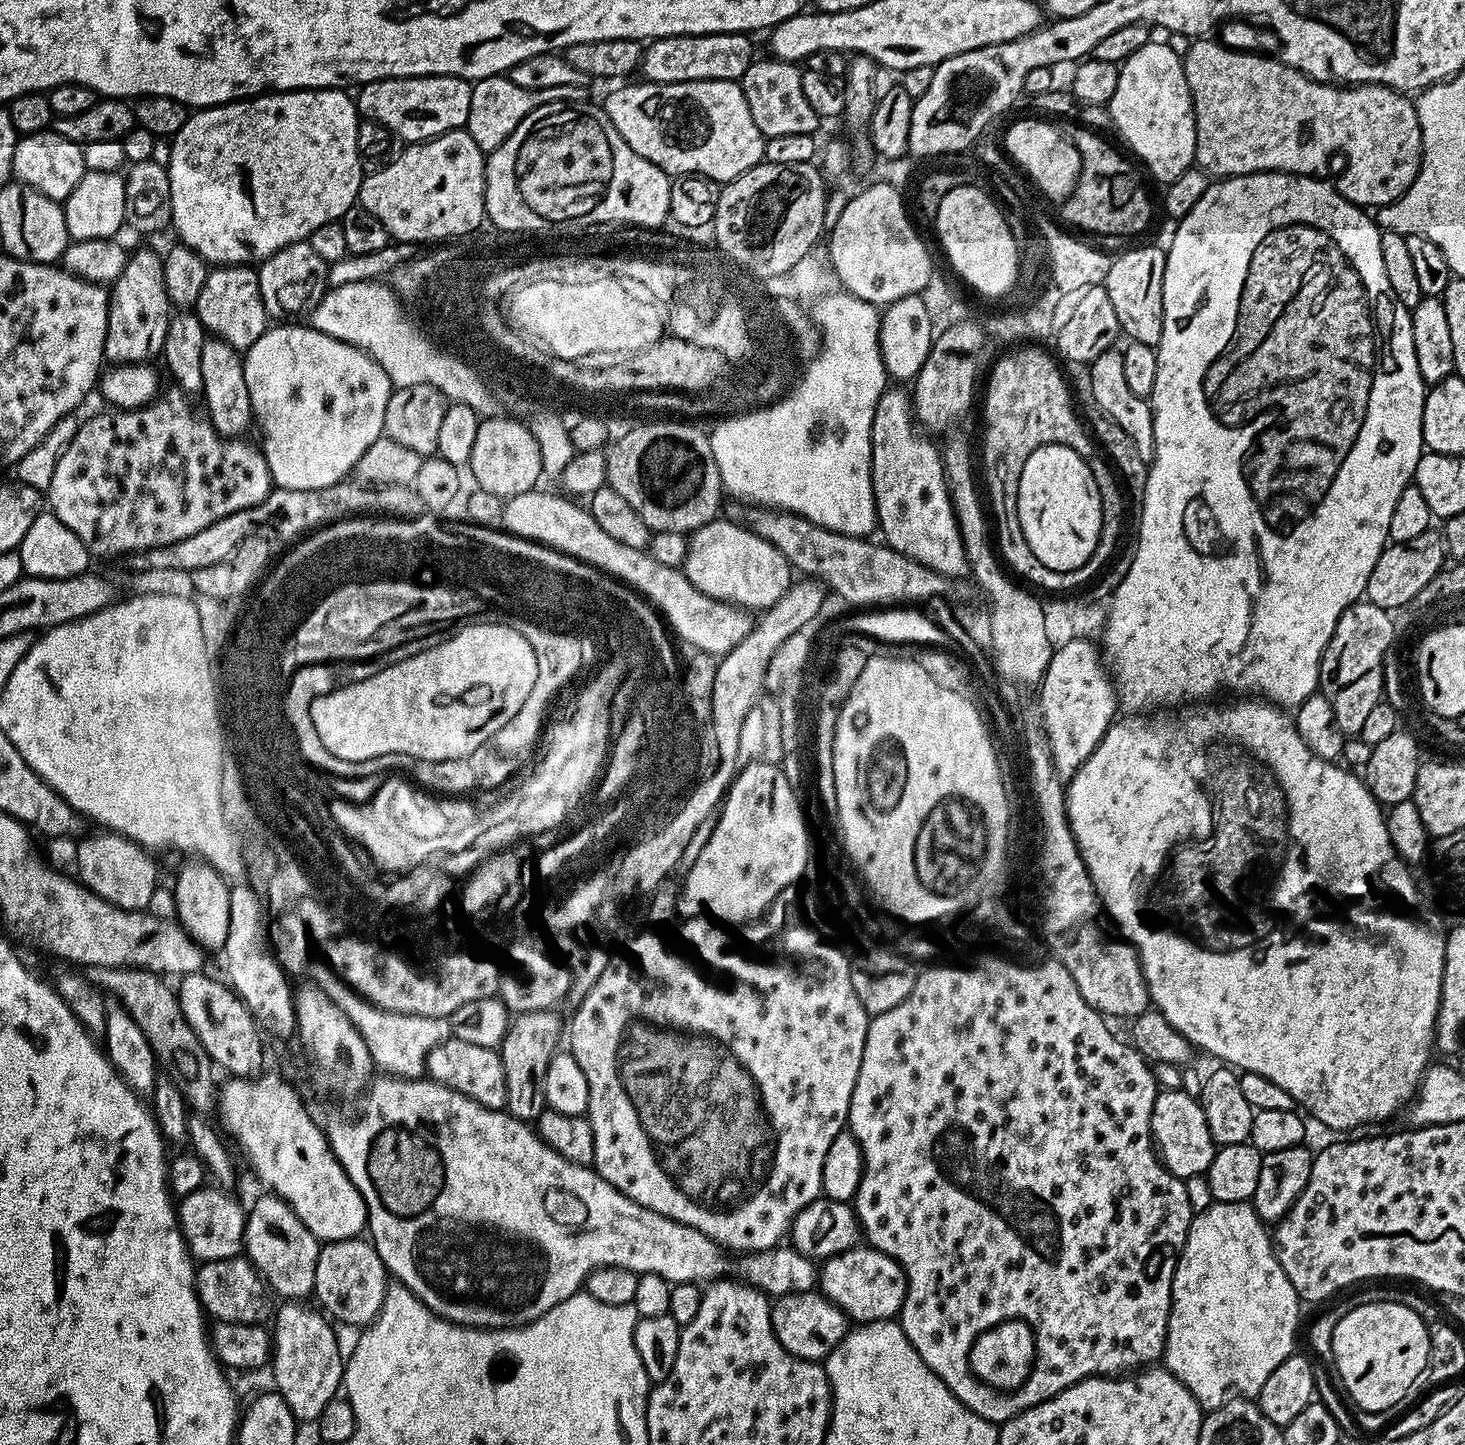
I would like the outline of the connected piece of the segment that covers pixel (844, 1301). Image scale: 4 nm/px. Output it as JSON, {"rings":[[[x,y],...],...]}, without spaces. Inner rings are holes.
{"rings":[[[857,1246],[823,1261],[818,1268],[819,1291],[856,1324],[869,1324],[899,1317],[906,1298],[908,1279],[894,1258],[867,1246]]]}

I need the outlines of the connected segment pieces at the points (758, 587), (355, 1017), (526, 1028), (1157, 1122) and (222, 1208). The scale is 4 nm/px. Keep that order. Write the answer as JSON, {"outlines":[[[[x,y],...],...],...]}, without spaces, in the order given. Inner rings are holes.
{"outlines":[[[[727,518],[711,520],[687,537],[688,553],[682,570],[702,594],[745,610],[767,610],[794,582],[794,569],[770,542]]],[[[321,966],[312,972],[315,987],[324,991],[350,1018],[350,1022],[358,1030],[366,1042],[366,1050],[370,1050],[370,1058],[373,1065],[381,1073],[395,1076],[402,1080],[414,1080],[423,1077],[426,1072],[426,1061],[430,1050],[441,1044],[449,1035],[448,1021],[441,1018],[431,1020],[425,1016],[407,1016],[397,1012],[387,1012],[381,1008],[375,1008],[348,987],[331,968]]],[[[549,1010],[547,1012],[522,1012],[519,1013],[509,1023],[508,1032],[504,1035],[504,1041],[501,1042],[498,1049],[501,1058],[502,1070],[504,1071],[504,1078],[506,1080],[506,1111],[509,1116],[515,1120],[522,1120],[525,1122],[535,1121],[536,1117],[541,1112],[545,1111],[546,1105],[544,1103],[544,1074],[548,1069],[550,1058],[555,1056],[558,1051],[558,1045],[562,1040],[562,1020],[556,1017],[555,1011]]],[[[1157,1091],[1154,1098],[1154,1110],[1150,1114],[1150,1126],[1152,1127],[1152,1142],[1158,1159],[1167,1168],[1168,1173],[1180,1180],[1186,1181],[1191,1176],[1205,1175],[1217,1150],[1217,1143],[1212,1139],[1210,1130],[1206,1126],[1206,1114],[1202,1114],[1202,1106],[1195,1095],[1188,1092],[1164,1092]]],[[[203,1186],[181,1197],[177,1205],[177,1224],[188,1245],[189,1255],[197,1263],[227,1260],[244,1249],[245,1209],[227,1191],[215,1186]]]]}

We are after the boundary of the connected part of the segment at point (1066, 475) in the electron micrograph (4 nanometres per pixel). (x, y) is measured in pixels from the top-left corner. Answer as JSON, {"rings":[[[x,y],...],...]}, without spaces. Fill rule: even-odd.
{"rings":[[[1043,444],[1034,450],[1018,482],[1018,518],[1020,533],[1049,573],[1071,574],[1086,564],[1098,546],[1103,522],[1100,491],[1087,459],[1061,444]]]}

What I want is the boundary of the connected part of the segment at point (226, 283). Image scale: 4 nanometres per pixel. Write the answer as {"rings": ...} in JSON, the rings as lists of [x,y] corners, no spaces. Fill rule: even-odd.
{"rings":[[[249,265],[213,267],[202,286],[194,311],[207,333],[224,340],[239,352],[247,351],[267,331],[270,322],[262,302],[257,271]]]}

